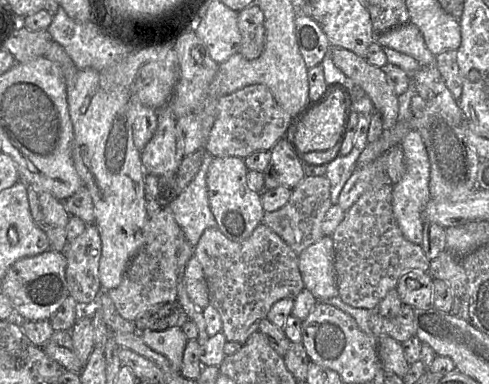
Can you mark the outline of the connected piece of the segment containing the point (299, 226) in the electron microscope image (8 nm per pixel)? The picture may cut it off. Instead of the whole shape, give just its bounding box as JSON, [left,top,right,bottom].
[262,176,332,254]

